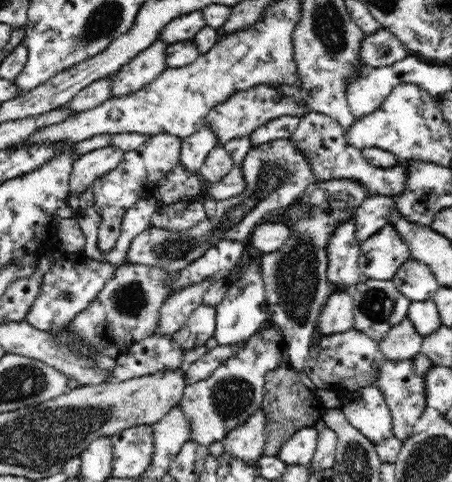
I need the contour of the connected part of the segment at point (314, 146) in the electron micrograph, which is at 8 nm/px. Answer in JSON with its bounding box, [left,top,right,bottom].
[292,111,407,196]

